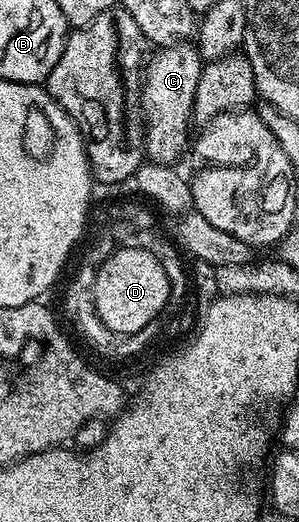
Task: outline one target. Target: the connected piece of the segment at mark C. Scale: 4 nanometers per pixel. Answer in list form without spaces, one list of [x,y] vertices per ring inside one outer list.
[[[190,42],[167,44],[155,52],[158,53],[155,56],[153,53],[145,65],[144,83],[140,89],[145,124],[144,152],[155,164],[177,165],[182,151],[185,148],[187,151],[188,141],[191,139],[190,128],[192,129],[196,86],[200,82],[204,61],[197,47]]]

